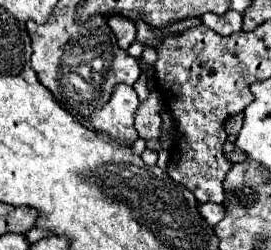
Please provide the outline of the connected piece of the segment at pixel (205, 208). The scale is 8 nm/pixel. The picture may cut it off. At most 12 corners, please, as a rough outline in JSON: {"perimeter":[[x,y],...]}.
{"perimeter":[[203,203],[199,211],[213,227],[223,219],[223,205]]}

